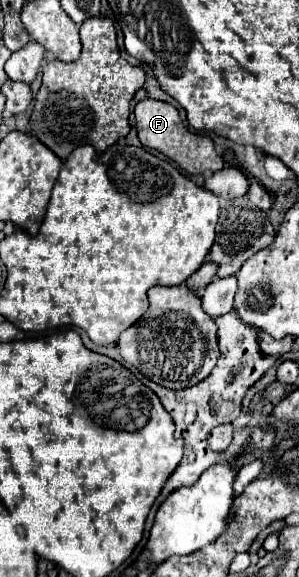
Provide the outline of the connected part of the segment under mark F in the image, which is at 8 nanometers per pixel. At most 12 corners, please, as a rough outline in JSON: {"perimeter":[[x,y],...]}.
{"perimeter":[[136,104],[142,146],[188,174],[224,166],[214,142],[186,130],[172,104]]}

